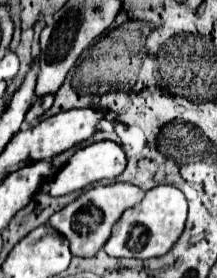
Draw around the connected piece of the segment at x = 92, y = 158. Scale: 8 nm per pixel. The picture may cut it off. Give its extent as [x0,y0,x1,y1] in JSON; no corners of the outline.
[48,142,126,196]

